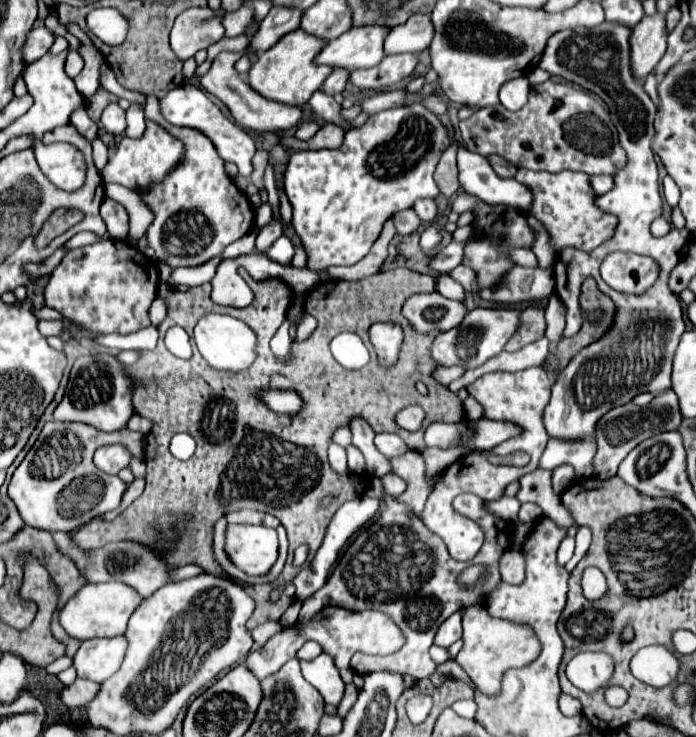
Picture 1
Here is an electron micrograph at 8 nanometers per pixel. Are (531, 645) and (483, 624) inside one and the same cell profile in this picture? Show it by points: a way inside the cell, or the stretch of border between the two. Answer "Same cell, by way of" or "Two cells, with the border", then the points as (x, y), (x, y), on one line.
Same cell, by way of (502, 636)

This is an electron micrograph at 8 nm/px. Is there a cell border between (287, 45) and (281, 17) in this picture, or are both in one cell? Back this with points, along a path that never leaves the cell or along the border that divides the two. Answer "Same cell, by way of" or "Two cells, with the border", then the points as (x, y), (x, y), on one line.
Two cells, with the border (258, 54), (269, 50), (282, 36), (301, 27)

